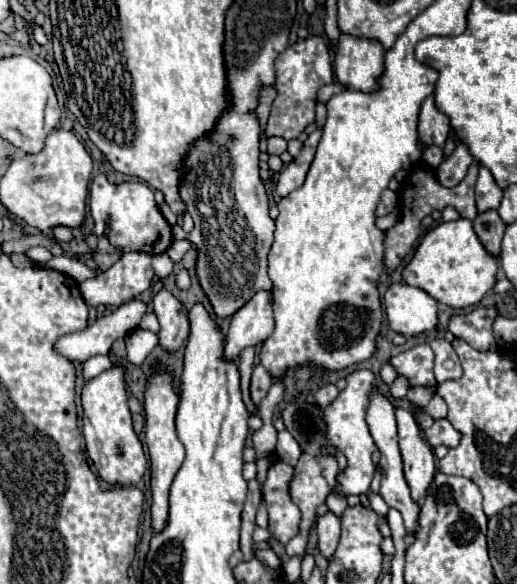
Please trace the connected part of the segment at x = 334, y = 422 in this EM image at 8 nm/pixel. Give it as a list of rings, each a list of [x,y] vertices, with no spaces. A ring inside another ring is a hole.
[[[355,370],[347,376],[347,386],[345,390],[339,392],[339,396],[323,410],[325,412],[325,422],[327,422],[327,436],[329,442],[337,446],[341,454],[347,458],[347,468],[337,476],[337,486],[335,490],[343,492],[345,496],[349,494],[369,494],[369,484],[375,474],[375,466],[371,462],[371,454],[377,450],[375,442],[369,434],[367,422],[365,422],[365,410],[369,404],[369,390],[375,384],[375,376],[371,370]]]

